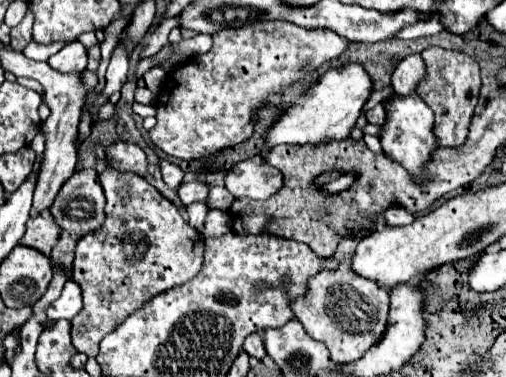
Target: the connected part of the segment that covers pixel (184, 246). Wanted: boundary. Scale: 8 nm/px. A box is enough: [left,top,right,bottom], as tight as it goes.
[71,169,203,357]

